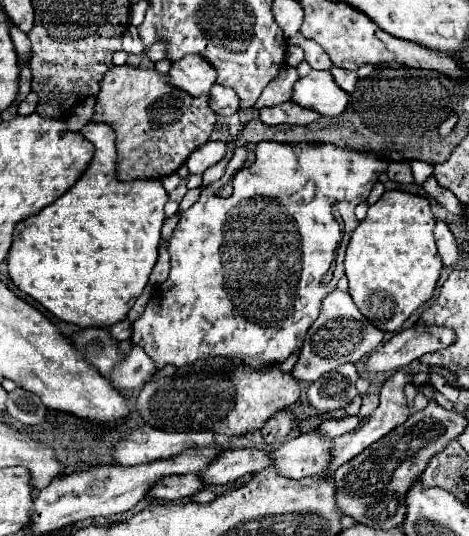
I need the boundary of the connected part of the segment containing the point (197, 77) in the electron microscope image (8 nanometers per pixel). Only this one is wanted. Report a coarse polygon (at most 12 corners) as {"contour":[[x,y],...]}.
{"contour":[[200,54],[172,64],[168,82],[192,96],[208,94],[216,70]]}

